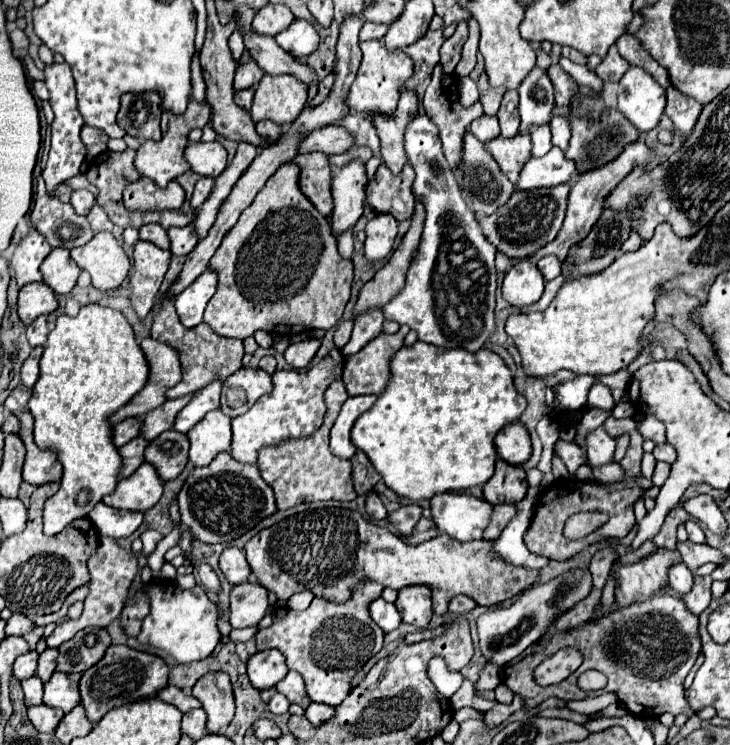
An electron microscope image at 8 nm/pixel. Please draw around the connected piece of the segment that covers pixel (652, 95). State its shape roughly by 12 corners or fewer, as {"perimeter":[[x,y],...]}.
{"perimeter":[[644,68],[620,80],[618,110],[650,132],[666,92]]}

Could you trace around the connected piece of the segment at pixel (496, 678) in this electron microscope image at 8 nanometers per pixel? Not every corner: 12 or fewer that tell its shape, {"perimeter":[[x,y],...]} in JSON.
{"perimeter":[[488,662],[480,672],[478,690],[494,690],[502,668]]}

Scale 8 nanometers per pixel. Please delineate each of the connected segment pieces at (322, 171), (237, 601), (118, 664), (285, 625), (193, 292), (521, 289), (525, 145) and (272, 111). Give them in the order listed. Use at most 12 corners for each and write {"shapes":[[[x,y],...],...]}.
{"shapes":[[[320,152],[296,156],[300,188],[332,214],[332,170]],[[244,582],[230,594],[232,628],[256,626],[268,614],[268,590]],[[112,644],[80,680],[88,720],[156,698],[170,666]],[[362,582],[344,604],[272,608],[256,648],[278,648],[310,700],[338,706],[382,648]],[[206,268],[180,296],[176,312],[188,328],[202,322],[216,292],[216,270]],[[530,260],[504,276],[502,296],[512,306],[542,298],[544,276]],[[530,136],[486,144],[500,170],[516,186],[530,160]],[[264,74],[252,120],[290,124],[306,106],[298,78]]]}

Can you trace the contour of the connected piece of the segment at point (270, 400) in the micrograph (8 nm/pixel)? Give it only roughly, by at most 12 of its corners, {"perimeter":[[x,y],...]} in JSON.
{"perimeter":[[334,348],[308,372],[274,372],[274,390],[232,420],[232,456],[306,438],[324,390],[342,376]]}

